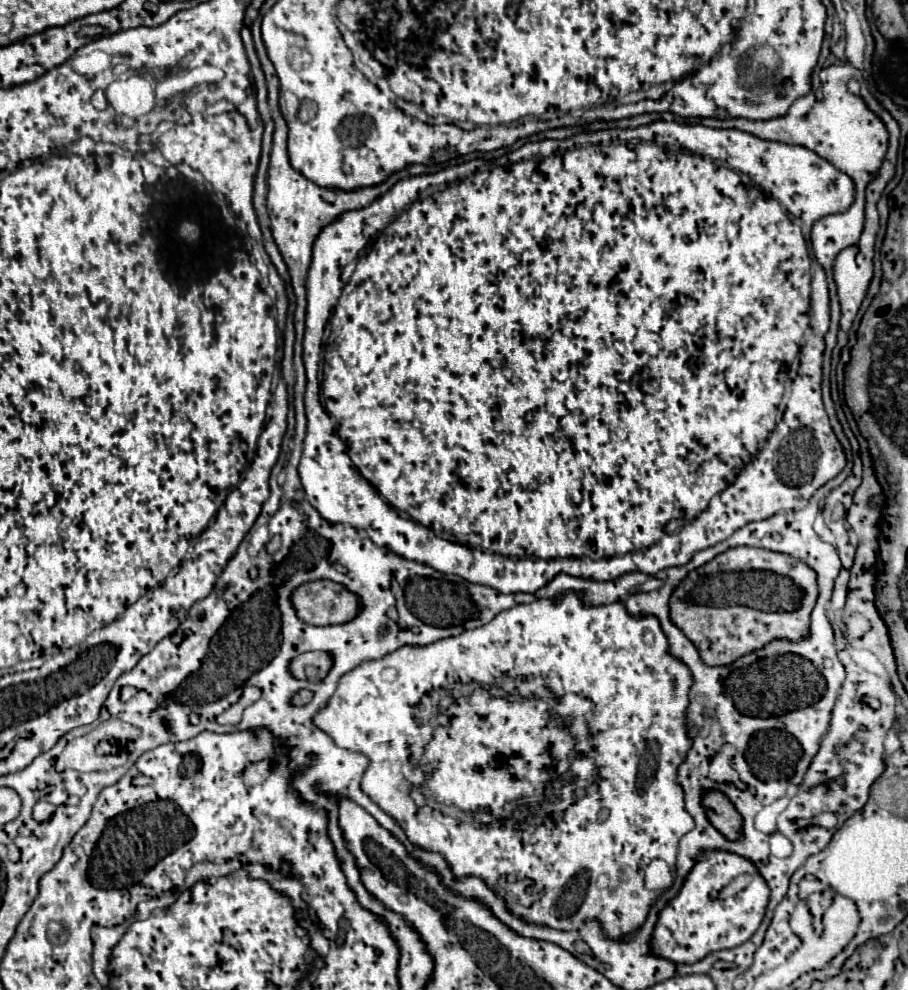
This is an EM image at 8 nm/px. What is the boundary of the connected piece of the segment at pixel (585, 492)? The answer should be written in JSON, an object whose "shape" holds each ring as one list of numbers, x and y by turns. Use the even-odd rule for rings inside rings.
{"shape":[[658,120,658,122,652,122,652,124,646,124,646,126,638,126,638,128,626,128,626,130,620,130,620,128,612,128,612,130,598,130,598,132,582,132,582,134,574,134,574,136,572,136,572,138,564,138,564,140,542,140,542,142,530,142,530,144,524,144,524,146,522,146,522,148,518,148,518,150,514,150,514,152,508,152,508,154,504,154,504,156,500,156,500,158,494,158,494,160,470,160,470,162,464,162,464,164,458,164,458,166,450,166,450,168,444,168,444,170,440,170,440,172,434,172,434,174,422,174,422,176,410,176,410,178,404,178,404,180,398,180,398,182,396,182,396,184,394,184,394,186,392,186,392,188,390,188,390,190,388,190,388,192,386,192,386,194,382,194,382,196,380,196,380,198,376,198,376,200,374,200,374,202,372,202,372,204,370,204,370,206,366,206,366,208,360,208,360,210,348,210,348,212,344,212,344,214,340,214,340,216,338,216,338,218,336,218,336,220,334,220,334,222,330,222,330,224,328,224,328,226,324,226,324,228,322,228,322,230,320,230,320,234,318,234,318,236,316,236,316,240,314,240,314,248,312,248,312,264,310,264,310,272,308,272,308,280,306,280,306,298,308,298,308,308,306,308,306,334,304,334,304,366,306,366,306,378,308,378,308,384,306,384,306,394,304,394,304,404,306,404,306,418,308,418,308,428,306,428,306,438,304,438,304,450,302,450,302,458,300,458,300,464,298,464,298,474,300,474,300,478,302,478,302,486,304,486,304,492,306,492,306,498,308,498,308,502,310,502,310,504,312,504,312,506,314,506,314,508,316,508,316,510,318,510,318,512,320,512,320,516,322,516,322,518,326,518,326,520,330,520,330,522,342,522,342,524,350,524,350,526,354,526,354,528,362,528,362,530,366,530,366,532,368,532,368,538,370,538,370,540,372,540,372,542,374,542,374,544,376,544,376,546,384,546,384,548,388,548,388,550,390,550,390,552,394,552,394,554,398,554,398,556,402,556,402,558,406,558,406,560,416,560,416,562,420,562,420,564,426,564,426,566,430,566,430,568,434,568,434,570,438,570,438,572,444,572,444,574,456,574,456,576,462,576,462,578,464,578,464,580,468,580,468,582,476,582,476,584,484,584,484,586,492,586,492,588,496,588,496,590,500,590,500,592,502,592,502,594,516,594,516,592,536,592,536,590,538,590,538,588,542,588,542,586,546,586,546,584,548,584,548,582,550,582,550,580,552,580,552,578,554,578,554,576,558,576,558,574,562,574,562,572,564,572,564,574,568,574,568,576,576,576,576,578,588,578,588,580,596,580,596,582,608,582,608,580,616,580,616,578,618,578,618,576,622,576,622,574,626,574,626,572,642,572,642,574,648,574,648,576,654,576,654,574,656,574,656,572,660,572,660,570,664,570,664,568,672,568,672,566,682,566,682,564,684,564,684,562,688,562,688,558,692,558,692,554,696,554,696,552,700,552,700,550,704,550,704,548,710,548,710,546,714,546,714,544,718,544,718,542,722,542,722,540,726,540,726,538,728,538,728,536,732,536,732,534,734,534,734,532,736,532,736,530,740,530,740,528,742,528,742,526,746,526,746,524,748,524,748,522,754,522,754,520,766,520,766,518,770,518,770,516,774,516,774,514,776,514,776,512,780,512,780,510,800,510,800,508,806,508,806,504,808,504,808,500,810,500,810,496,812,496,812,494,814,494,814,492,816,492,816,490,818,490,818,488,820,488,820,486,822,486,822,484,826,484,826,482,828,482,828,480,832,480,832,478,834,478,834,476,836,476,836,474,838,474,838,472,840,472,840,470,842,470,842,468,844,468,844,466,846,466,846,456,844,456,844,452,842,452,842,446,840,446,840,442,838,442,838,440,836,440,836,436,834,436,834,434,832,434,832,428,830,428,830,424,828,424,828,416,826,416,826,412,824,412,824,408,822,408,822,391,821,391,821,383,822,383,822,352,824,352,824,334,826,334,826,332,828,332,828,324,830,324,830,308,828,308,828,286,826,286,826,274,824,274,824,270,814,270,814,272,812,272,812,282,811,282,811,295,810,295,810,256,808,256,808,248,806,248,806,240,805,240,805,239,804,239,804,237,803,237,803,232,810,232,810,230,811,230,811,228,812,228,812,225,813,225,813,224,814,224,814,223,812,223,812,222,815,222,815,221,816,221,816,220,818,220,818,219,820,219,820,218,822,218,822,216,824,216,824,214,834,214,834,212,844,212,844,210,848,210,848,206,850,206,850,204,852,204,852,202,854,202,854,182,852,182,852,180,850,180,850,178,848,178,848,176,846,176,846,174,844,174,844,172,840,172,840,170,836,170,836,168,834,168,834,166,832,166,832,164,830,164,830,162,828,162,828,160,824,160,824,158,820,158,820,156,818,156,818,154,814,154,814,152,812,152,812,150,808,150,808,148,804,148,804,146,790,146,790,144,782,144,782,142,768,142,768,140,762,140,762,138,756,138,756,136,752,136,752,134,748,134,748,132,740,132,740,130,718,130,718,128,708,128,708,126,702,126,702,124,678,124,678,122,664,122,664,120],[330,316,332,316,332,320,330,320,330,336,328,336,328,340,326,340,326,346,324,346,324,366,322,366,322,370,324,370,324,376,322,376,322,396,324,396,324,406,326,406,326,410,328,410,328,412,330,412,330,414,332,414,332,416,334,416,334,418,336,418,336,420,334,420,334,418,332,418,332,416,330,416,330,414,328,414,328,412,326,412,326,410,324,410,324,406,322,406,322,402,320,402,320,382,318,382,318,364,320,364,320,350,322,350,322,334,324,334,324,328,326,328,326,322,328,322,328,318,330,318],[808,316,810,316,810,330,812,330,812,334,810,334,810,336,808,336,808,339,807,339,807,341,806,341,806,340,804,340,804,342,806,342,806,343,805,343,805,344,802,344,802,348,800,348,800,342,802,342,802,336,804,336,804,330,806,330,806,328,808,328],[816,340,818,340,818,342,820,342,820,349,815,349,815,348,814,348,814,347,813,347,813,346,812,346,812,342,816,342],[796,356,800,356,800,366,798,366,798,374,796,374,796,378,794,378,794,382,792,382,792,394,790,394,790,398,788,398,788,404,786,404,786,410,784,410,784,414,782,414,782,420,780,420,780,422,778,422,778,424,776,424,776,410,778,410,778,406,780,406,780,398,782,398,782,392,784,392,784,382,786,382,786,378,788,378,788,370,790,370,790,364,792,364,792,360,794,360,794,358,796,358],[772,426,776,426,776,434,778,434,778,446,768,446,768,442,770,442,770,432,774,432,774,430,772,430],[370,482,372,482,372,486,374,486,374,488,376,488,376,490,380,490,380,494,382,494,382,496,384,496,384,498,386,498,386,500,388,500,388,502,390,502,390,504,392,504,392,506,394,506,394,508,396,508,396,510,402,510,402,512,406,512,406,514,408,514,408,516,410,516,410,518,412,518,412,520,410,520,410,518,402,518,402,516,400,516,400,514,398,514,398,512,396,512,396,510,392,510,392,506,388,506,388,504,386,504,386,502,384,502,384,500,382,500,382,498,380,498,380,494,378,494,378,492,376,492,376,490,374,490,374,488,372,488,372,486,370,486]]}

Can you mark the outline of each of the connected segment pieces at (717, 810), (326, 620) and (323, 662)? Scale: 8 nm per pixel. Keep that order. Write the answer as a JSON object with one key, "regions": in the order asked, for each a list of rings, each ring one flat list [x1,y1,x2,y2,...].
{"regions":[[[706,790,702,796,702,806,706,808,706,816,712,826,720,830,726,838,736,840,740,836,742,818,720,790]],[[332,580,302,584,292,594,292,602,298,618,312,626,346,624,360,614,358,596]],[[304,652,292,660,292,674,300,680,320,682,328,676,332,668,332,658,328,652]]]}

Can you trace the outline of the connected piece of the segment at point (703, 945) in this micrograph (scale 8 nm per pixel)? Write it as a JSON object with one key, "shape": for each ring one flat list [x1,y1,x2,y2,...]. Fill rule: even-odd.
{"shape":[[706,850,696,858,694,868,688,872,676,898,658,912,650,952,674,964,694,964,710,952,740,946,758,930,768,896,770,888,766,880,754,870,754,864,748,858,726,850],[738,878,740,888,736,884,736,892,724,892,724,888,732,880,738,882]]}

